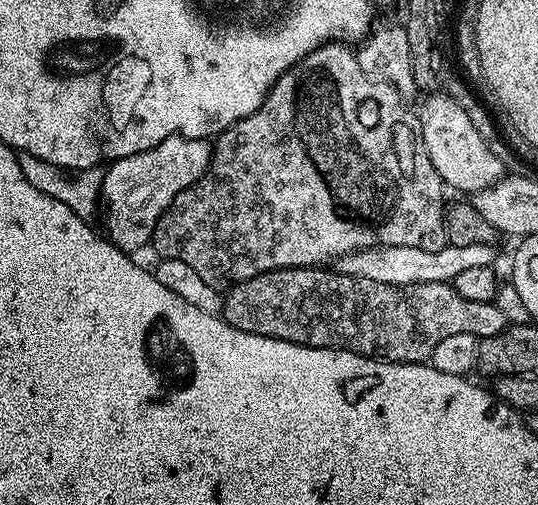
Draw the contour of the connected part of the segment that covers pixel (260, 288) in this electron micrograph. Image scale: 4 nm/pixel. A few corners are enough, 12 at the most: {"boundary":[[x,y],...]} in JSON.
{"boundary":[[284,267],[228,288],[235,329],[386,363],[454,333],[495,337],[496,302]]}

